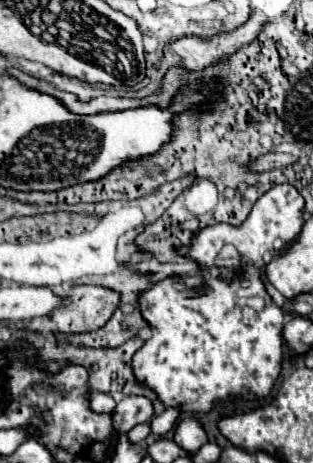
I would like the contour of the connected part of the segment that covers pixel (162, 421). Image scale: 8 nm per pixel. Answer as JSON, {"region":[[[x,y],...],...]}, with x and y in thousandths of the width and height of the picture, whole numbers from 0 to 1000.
{"region":[[[537,881],[524,894],[511,894],[511,898],[498,898],[498,903],[486,907],[486,933],[524,942],[537,929],[550,929],[562,903],[569,903],[569,890],[562,890],[556,881]]]}

